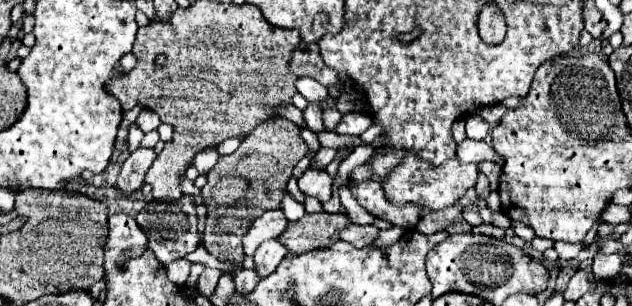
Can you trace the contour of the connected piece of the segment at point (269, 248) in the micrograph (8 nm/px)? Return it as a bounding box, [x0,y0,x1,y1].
[254,240,288,278]

